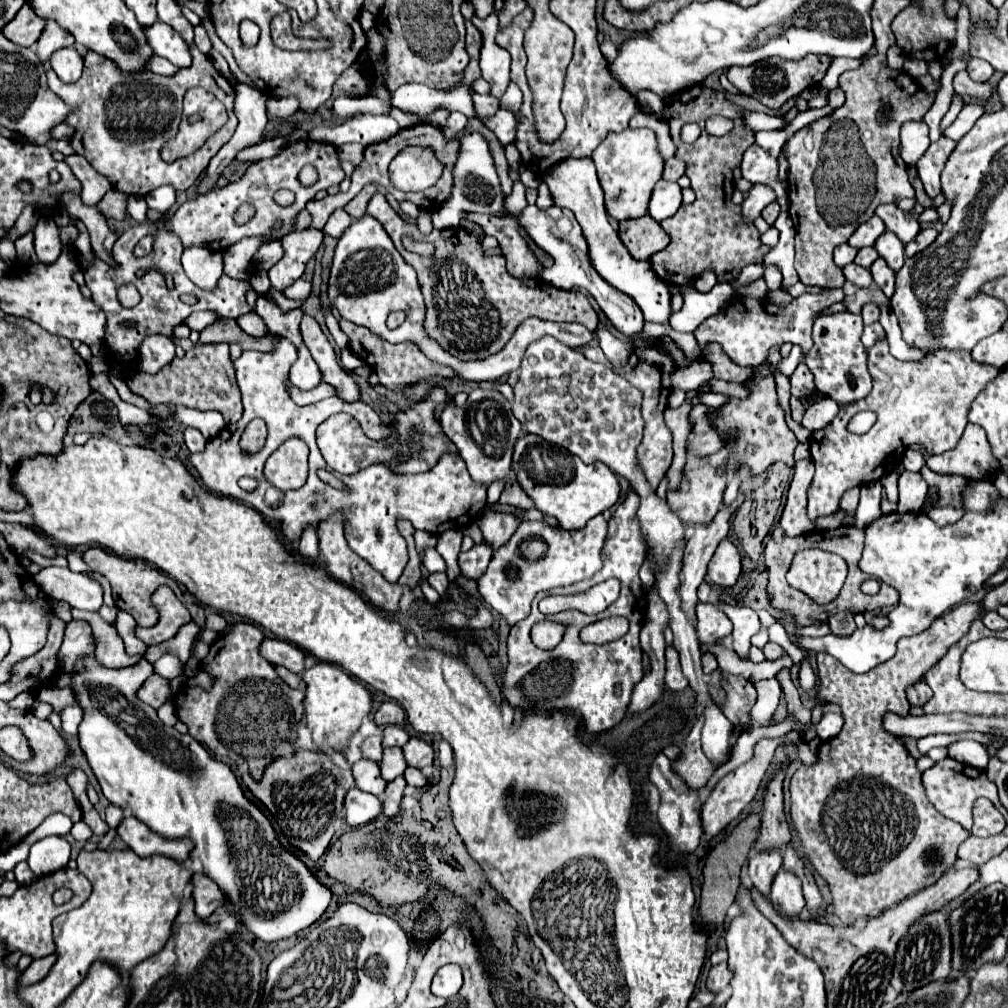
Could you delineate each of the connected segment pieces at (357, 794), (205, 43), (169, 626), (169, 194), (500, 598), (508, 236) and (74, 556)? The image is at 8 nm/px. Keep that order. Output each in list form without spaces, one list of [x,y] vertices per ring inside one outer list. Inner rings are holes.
[[[351,788],[345,796],[345,820],[349,826],[361,826],[381,814],[381,802],[377,796]]]
[[[200,25],[194,27],[194,42],[199,50],[205,54],[207,54],[212,48],[212,44],[207,32]]]
[[[159,586],[155,590],[153,606],[159,612],[159,622],[151,628],[135,626],[135,636],[141,642],[145,642],[147,646],[155,646],[155,644],[161,644],[161,642],[173,638],[173,634],[177,634],[181,624],[191,622],[189,610],[177,600],[177,596],[173,596],[169,586]]]
[[[163,186],[163,188],[157,188],[151,194],[147,194],[145,200],[147,200],[147,206],[149,208],[159,210],[159,212],[167,212],[173,206],[175,190],[171,186]]]
[[[601,514],[591,518],[587,526],[581,530],[553,530],[549,524],[557,524],[557,522],[553,518],[545,518],[545,522],[521,522],[517,532],[511,536],[511,540],[493,554],[487,572],[477,582],[483,600],[495,612],[499,612],[509,626],[527,618],[531,610],[531,600],[535,598],[537,592],[589,580],[601,566],[599,552],[603,548],[603,536],[607,528],[607,522],[603,520]],[[529,536],[541,538],[547,544],[545,556],[535,562],[529,562],[517,554],[519,544]]]
[[[515,180],[513,184],[513,192],[509,198],[505,198],[505,210],[501,216],[495,214],[467,214],[465,218],[471,222],[477,222],[487,236],[495,236],[499,240],[499,246],[503,250],[503,256],[507,258],[507,270],[509,274],[513,274],[515,278],[539,278],[543,264],[541,260],[533,254],[533,250],[529,248],[529,244],[523,240],[523,236],[519,234],[519,224],[517,224],[517,216],[521,214],[521,210],[527,206],[527,198],[525,198],[525,184],[521,180]]]
[[[69,552],[69,554],[67,554],[67,560],[69,560],[69,568],[71,568],[73,572],[89,572],[87,564],[81,560],[81,554]]]

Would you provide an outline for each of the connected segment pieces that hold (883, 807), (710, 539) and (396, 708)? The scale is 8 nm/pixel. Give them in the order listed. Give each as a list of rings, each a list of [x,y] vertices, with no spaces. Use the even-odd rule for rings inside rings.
[[[967,602],[955,606],[937,618],[927,630],[917,636],[899,638],[897,654],[885,664],[875,666],[871,672],[853,674],[837,658],[829,654],[817,654],[819,664],[819,702],[839,704],[845,716],[845,724],[839,736],[825,740],[819,746],[819,762],[811,768],[801,766],[791,778],[791,822],[799,834],[803,854],[809,866],[827,882],[833,896],[833,912],[841,918],[843,924],[853,924],[859,918],[875,916],[899,900],[909,896],[913,890],[935,884],[939,876],[957,860],[957,846],[969,836],[965,828],[957,822],[951,822],[935,810],[927,800],[921,786],[921,772],[915,766],[915,760],[905,750],[903,742],[889,734],[881,718],[885,712],[907,714],[909,700],[905,688],[923,678],[923,674],[935,666],[935,662],[945,656],[949,646],[953,646],[961,636],[967,634],[971,622],[983,616],[977,602]]]
[[[739,496],[729,508],[721,508],[711,524],[707,526],[695,526],[695,534],[685,544],[685,558],[681,568],[681,610],[689,618],[691,624],[695,624],[695,604],[697,604],[697,588],[703,582],[703,576],[707,574],[707,564],[717,548],[717,544],[727,536],[729,532],[729,518],[733,510],[743,502],[743,496]]]
[[[383,702],[373,718],[377,726],[391,726],[391,724],[399,726],[405,720],[405,712],[397,702]]]

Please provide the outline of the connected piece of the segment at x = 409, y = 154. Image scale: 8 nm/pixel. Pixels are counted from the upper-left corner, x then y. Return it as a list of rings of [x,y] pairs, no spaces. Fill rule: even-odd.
[[[405,146],[389,166],[389,180],[397,190],[419,192],[431,188],[443,174],[445,164],[433,148]]]

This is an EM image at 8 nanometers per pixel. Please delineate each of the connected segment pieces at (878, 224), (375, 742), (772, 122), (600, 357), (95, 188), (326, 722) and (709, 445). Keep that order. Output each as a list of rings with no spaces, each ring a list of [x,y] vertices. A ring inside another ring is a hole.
[[[873,216],[873,218],[869,218],[865,224],[861,224],[861,226],[853,232],[853,236],[849,238],[847,244],[853,246],[853,248],[857,248],[857,250],[861,250],[861,248],[865,248],[865,246],[873,246],[875,240],[877,240],[883,232],[885,232],[883,220],[881,220],[879,216]]]
[[[381,732],[363,740],[363,746],[361,746],[363,758],[369,758],[369,760],[377,762],[377,760],[381,760],[381,752],[383,752],[383,748],[381,748]]]
[[[741,108],[741,120],[753,132],[759,132],[759,130],[781,130],[785,126],[783,117],[769,116],[769,114],[753,112],[753,110],[745,110],[745,108]]]
[[[591,342],[589,346],[585,346],[585,348],[583,348],[583,354],[585,354],[585,358],[589,358],[589,360],[593,360],[593,362],[609,364],[609,362],[607,362],[607,358],[605,358],[605,354],[601,352],[601,348],[599,348],[599,344],[597,344],[597,342]]]
[[[71,154],[65,158],[65,162],[69,164],[69,168],[73,170],[73,174],[79,178],[79,182],[83,184],[83,192],[81,192],[81,200],[85,200],[85,206],[95,206],[103,194],[107,190],[111,190],[111,184],[105,176],[101,176],[99,172],[95,172],[89,162],[79,156],[79,154]]]
[[[317,662],[315,666],[303,670],[299,678],[305,682],[305,722],[311,730],[311,736],[317,746],[331,746],[335,750],[345,752],[351,734],[359,728],[361,720],[371,712],[371,694],[369,690],[355,682],[341,668],[325,662]]]
[[[697,399],[697,403],[689,412],[689,418],[693,420],[693,430],[691,430],[689,440],[687,440],[687,454],[709,456],[709,454],[713,454],[713,452],[723,448],[721,440],[717,438],[717,432],[709,430],[709,424],[705,420],[707,410],[711,410],[711,408],[707,408],[705,404]]]

